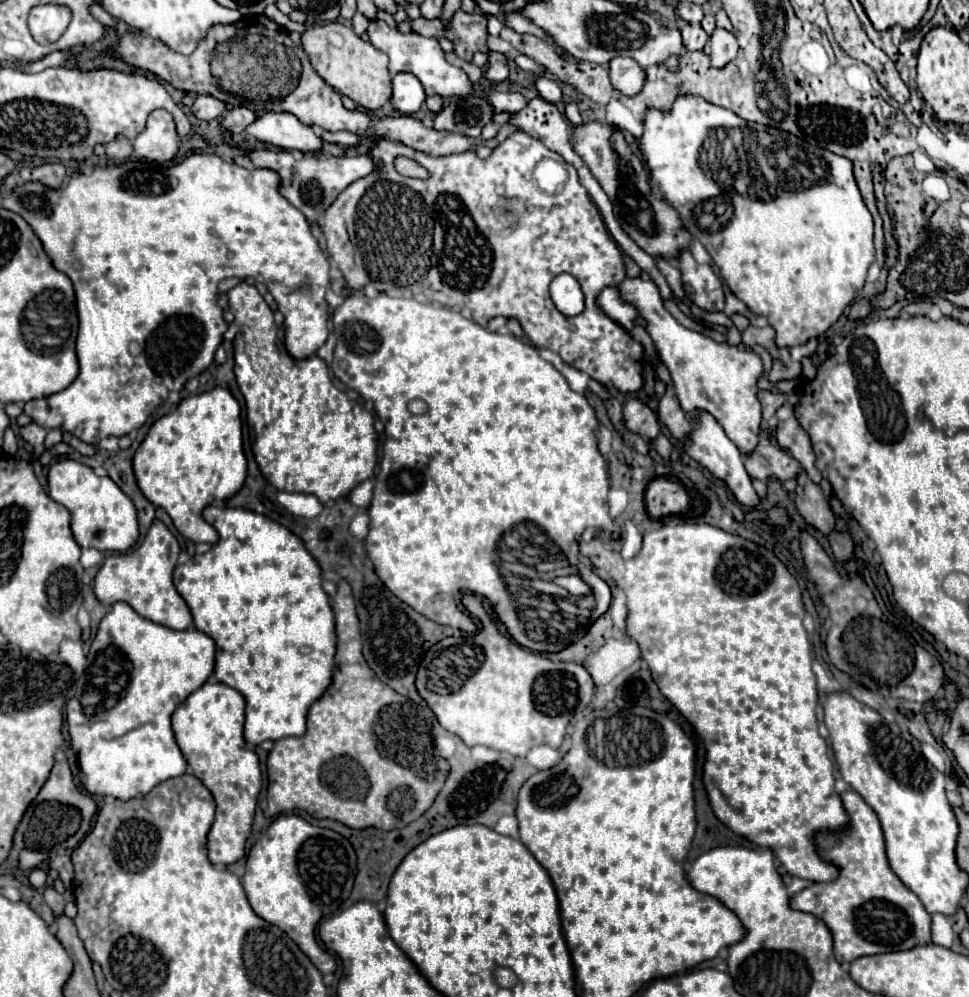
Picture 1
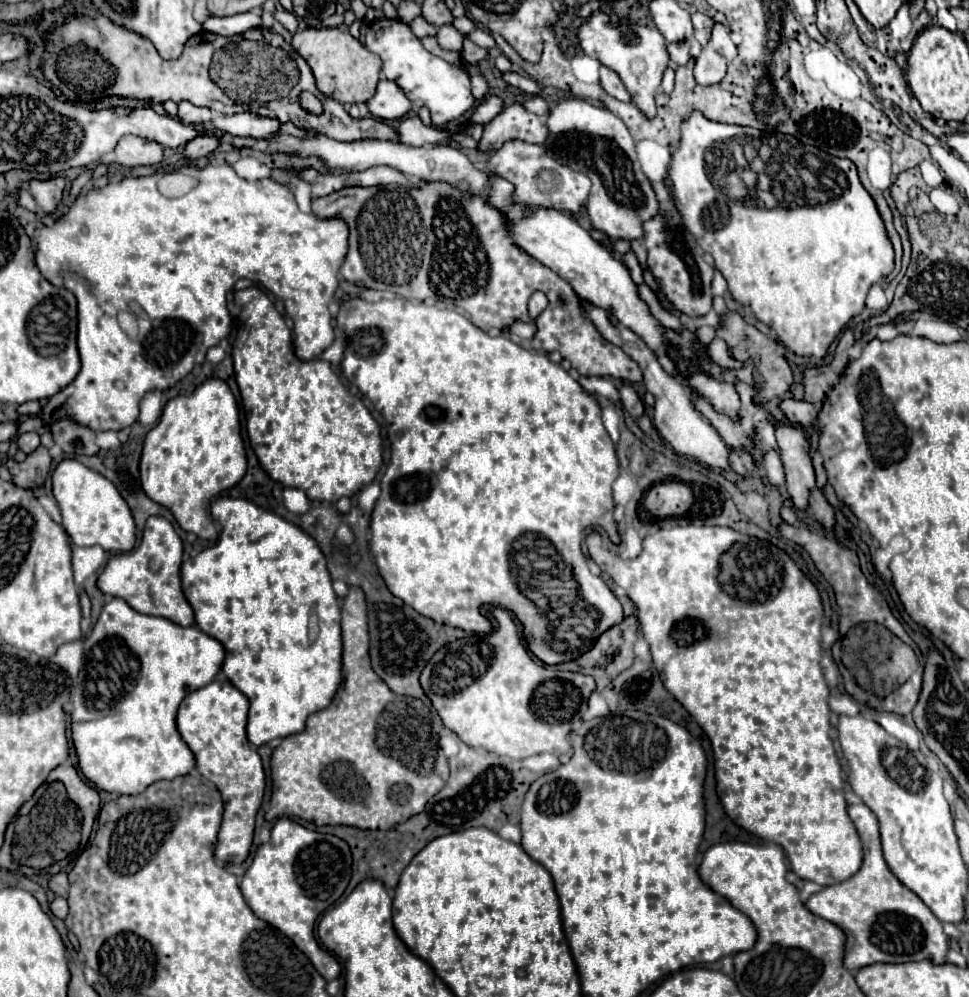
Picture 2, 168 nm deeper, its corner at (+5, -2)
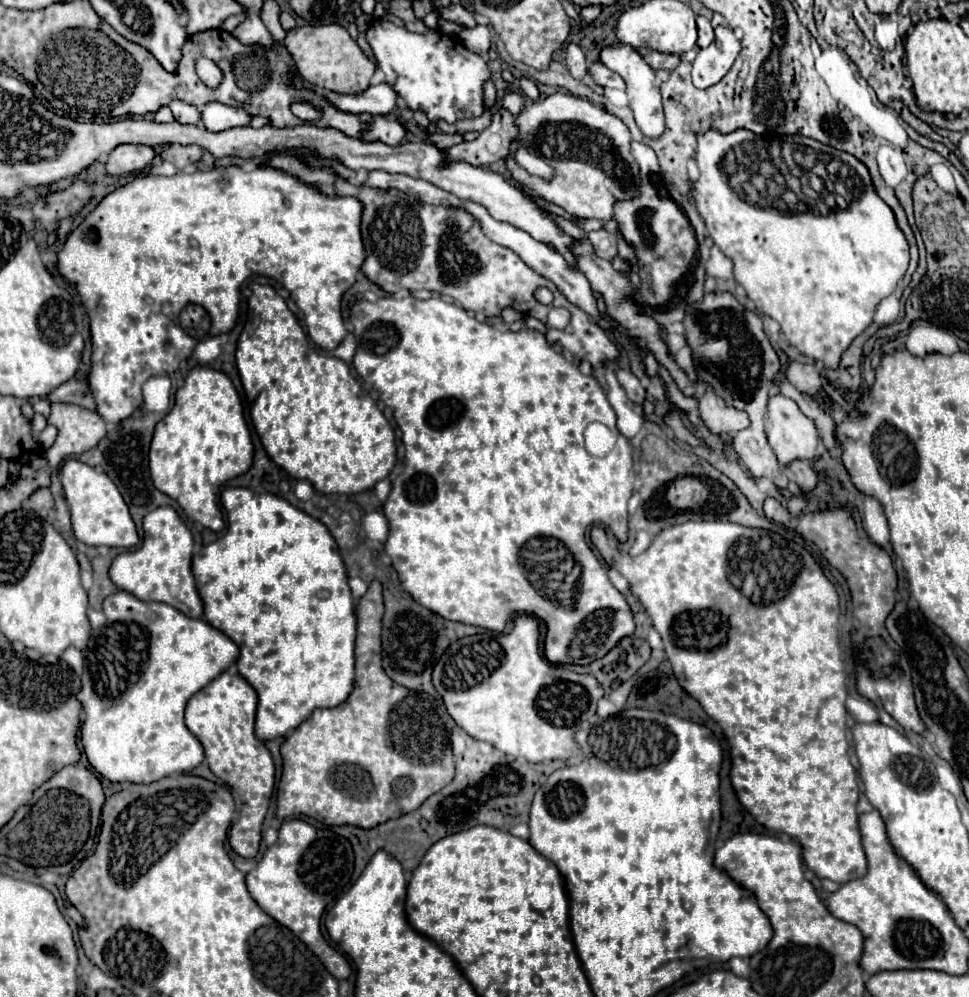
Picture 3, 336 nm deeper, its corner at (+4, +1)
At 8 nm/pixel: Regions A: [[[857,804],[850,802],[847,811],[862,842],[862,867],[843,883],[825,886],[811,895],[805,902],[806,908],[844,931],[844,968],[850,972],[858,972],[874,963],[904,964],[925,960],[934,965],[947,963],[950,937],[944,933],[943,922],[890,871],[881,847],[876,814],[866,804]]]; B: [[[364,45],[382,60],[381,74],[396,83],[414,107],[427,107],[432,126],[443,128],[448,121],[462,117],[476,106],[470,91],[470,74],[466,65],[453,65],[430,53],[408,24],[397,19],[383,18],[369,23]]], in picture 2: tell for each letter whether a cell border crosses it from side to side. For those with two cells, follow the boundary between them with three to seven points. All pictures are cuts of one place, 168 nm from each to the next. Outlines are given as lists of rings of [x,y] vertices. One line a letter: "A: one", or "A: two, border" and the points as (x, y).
A: one
B: one

